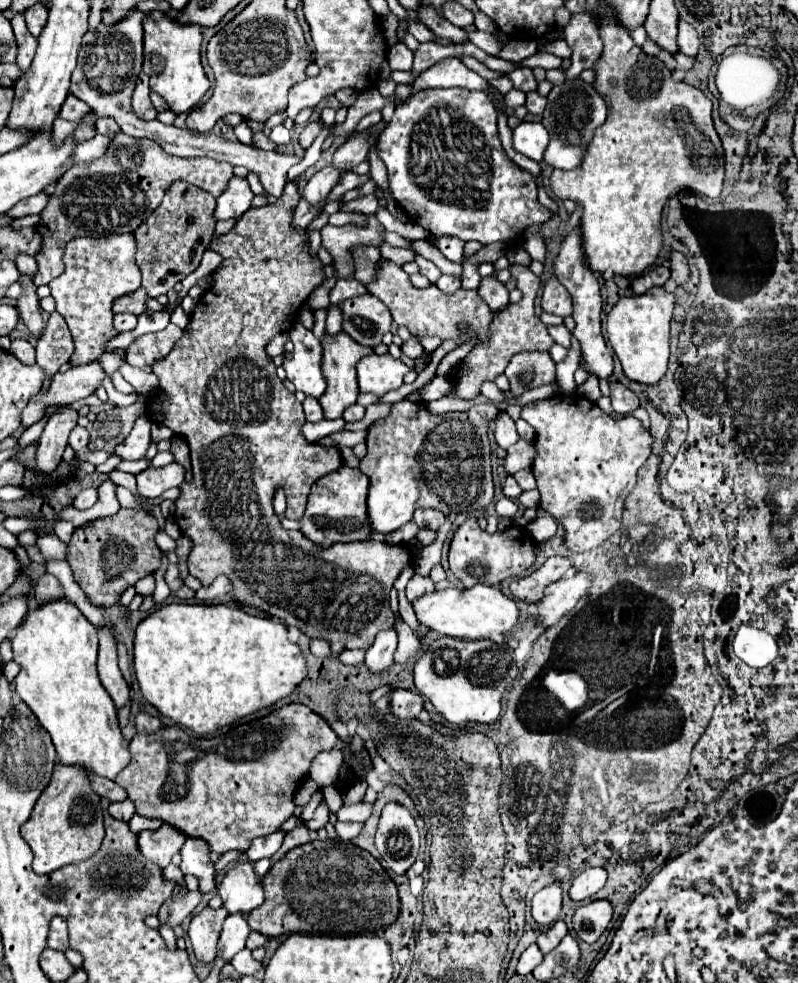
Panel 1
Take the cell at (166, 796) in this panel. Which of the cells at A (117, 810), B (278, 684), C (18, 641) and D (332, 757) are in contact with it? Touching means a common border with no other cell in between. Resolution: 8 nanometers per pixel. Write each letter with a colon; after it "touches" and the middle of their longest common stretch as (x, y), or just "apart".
A: touches (133, 803)
B: touches (194, 732)
C: touches (127, 764)
D: touches (318, 755)

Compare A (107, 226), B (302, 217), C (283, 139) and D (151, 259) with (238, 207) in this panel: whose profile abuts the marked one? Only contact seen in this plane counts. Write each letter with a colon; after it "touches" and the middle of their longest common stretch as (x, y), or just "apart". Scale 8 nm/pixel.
A: touches (226, 187)
B: apart
C: apart
D: touches (213, 212)

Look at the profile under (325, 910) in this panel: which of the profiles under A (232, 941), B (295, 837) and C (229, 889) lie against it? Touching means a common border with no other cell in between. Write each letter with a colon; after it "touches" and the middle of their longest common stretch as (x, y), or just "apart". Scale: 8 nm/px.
A: touches (247, 923)
B: touches (295, 847)
C: touches (263, 900)

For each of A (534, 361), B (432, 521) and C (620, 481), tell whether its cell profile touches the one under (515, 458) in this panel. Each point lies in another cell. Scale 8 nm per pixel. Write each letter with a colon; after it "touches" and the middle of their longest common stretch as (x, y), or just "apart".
A: apart
B: apart
C: touches (536, 454)

